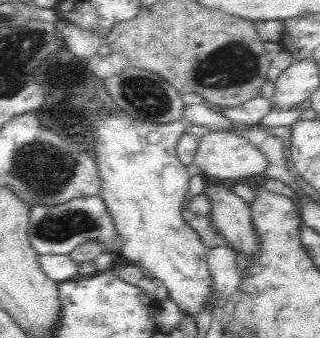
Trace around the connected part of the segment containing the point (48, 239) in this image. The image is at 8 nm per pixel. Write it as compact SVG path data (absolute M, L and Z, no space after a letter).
M99 195L80 197L55 207L35 206L31 207L30 210L28 239L39 257L41 255L70 255L74 248L89 242L89 240L94 240L95 242L98 240L107 251L118 250L119 241L115 242L115 236L117 235L111 215Z

